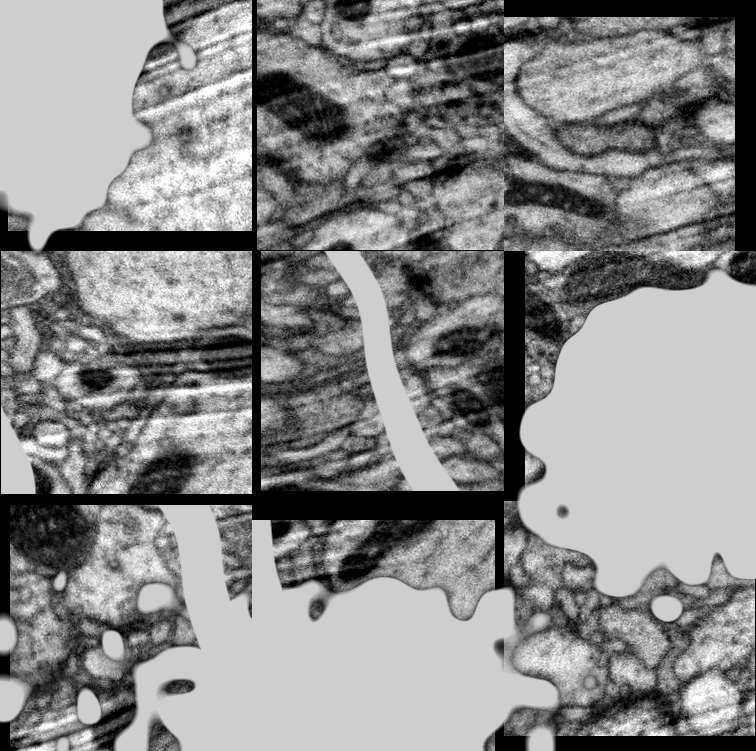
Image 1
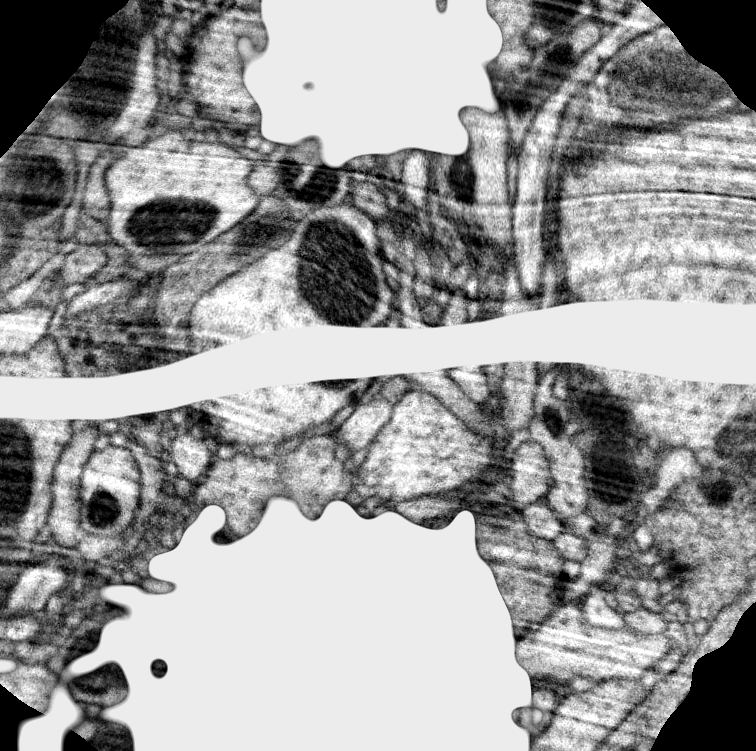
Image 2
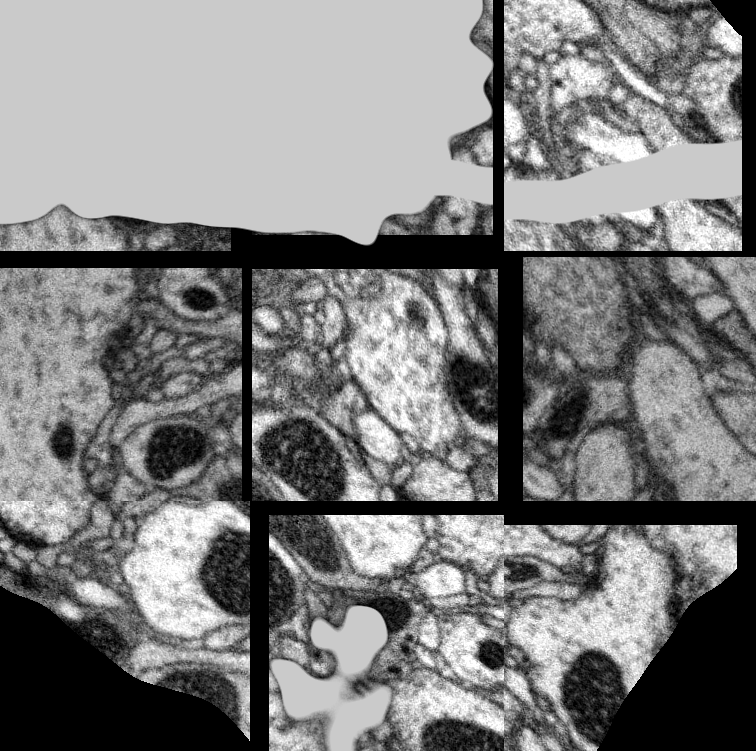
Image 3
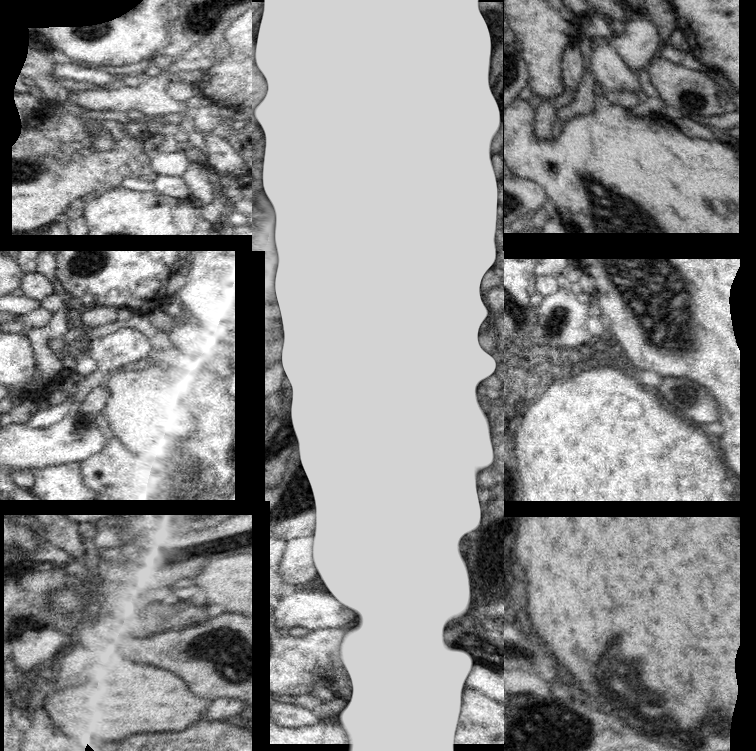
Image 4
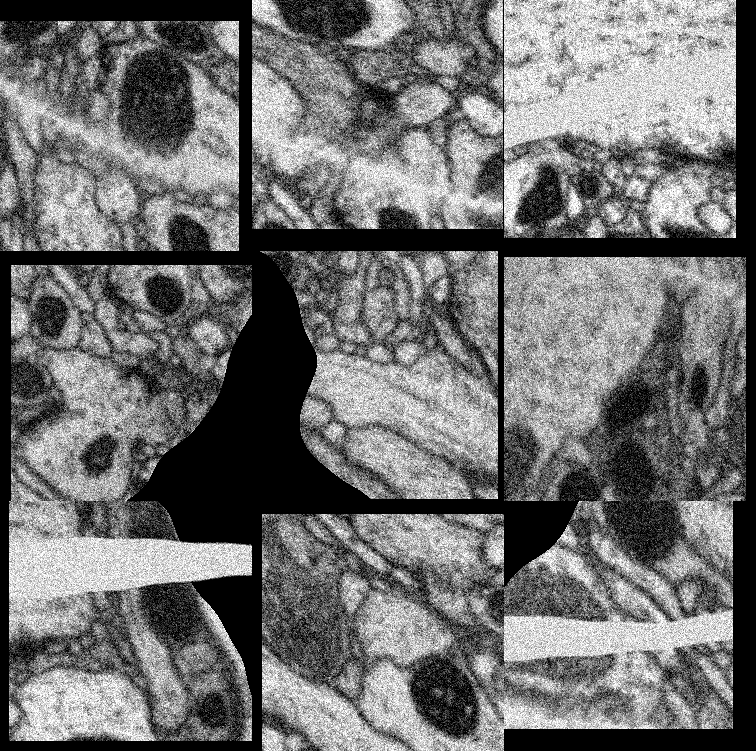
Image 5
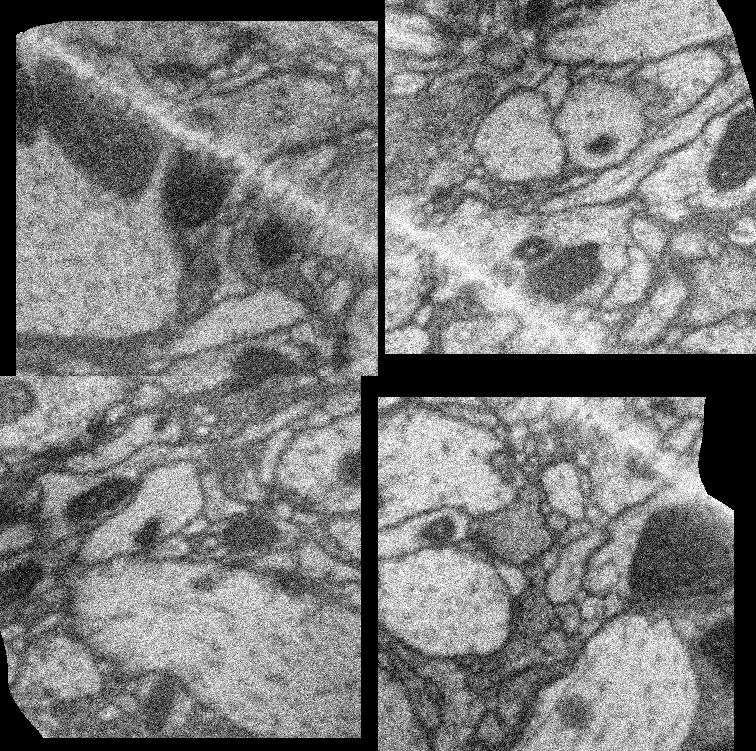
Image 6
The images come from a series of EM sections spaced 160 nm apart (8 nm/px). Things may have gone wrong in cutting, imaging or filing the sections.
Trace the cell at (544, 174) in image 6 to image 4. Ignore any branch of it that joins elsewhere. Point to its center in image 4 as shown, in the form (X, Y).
(145, 411)

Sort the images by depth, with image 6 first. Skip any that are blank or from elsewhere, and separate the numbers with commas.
6, 5, 2, 3, 1, 4

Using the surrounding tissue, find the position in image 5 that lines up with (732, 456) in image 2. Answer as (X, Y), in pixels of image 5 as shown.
(513, 448)

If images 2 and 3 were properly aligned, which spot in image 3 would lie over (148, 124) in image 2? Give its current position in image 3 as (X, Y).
(124, 592)

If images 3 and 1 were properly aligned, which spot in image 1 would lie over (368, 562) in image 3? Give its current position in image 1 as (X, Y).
(553, 259)

